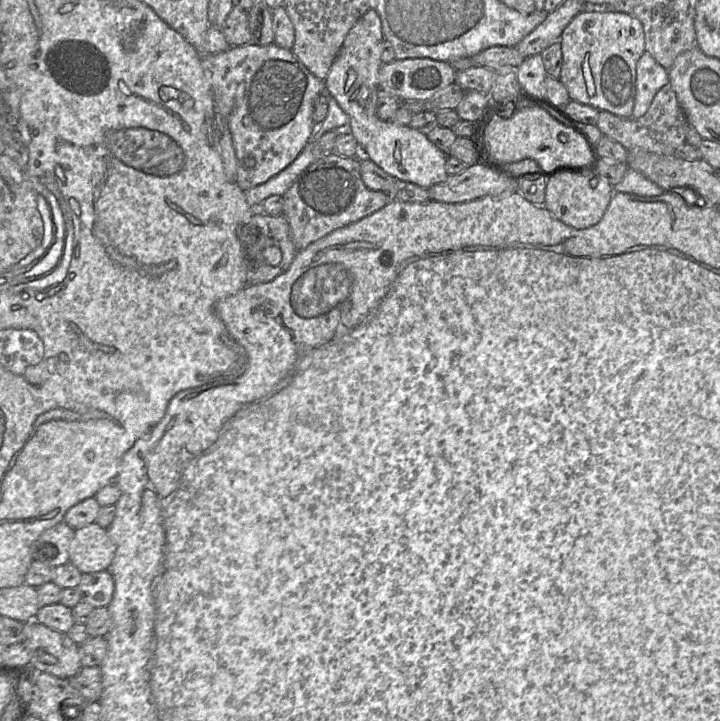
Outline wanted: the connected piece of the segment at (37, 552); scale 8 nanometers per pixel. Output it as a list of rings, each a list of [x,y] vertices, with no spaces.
[[[65,522],[44,531],[34,543],[33,559],[51,567],[68,563],[74,531]]]

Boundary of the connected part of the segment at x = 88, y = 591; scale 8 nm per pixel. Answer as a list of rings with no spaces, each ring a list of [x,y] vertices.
[[[108,570],[82,574],[77,588],[81,601],[93,608],[108,607],[114,595],[114,579]]]

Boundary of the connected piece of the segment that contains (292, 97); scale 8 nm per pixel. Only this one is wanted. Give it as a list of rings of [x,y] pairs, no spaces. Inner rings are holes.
[[[254,43],[241,46],[232,46],[223,52],[203,55],[202,62],[205,75],[212,88],[212,95],[214,99],[214,115],[215,111],[220,112],[226,119],[231,132],[235,155],[237,158],[237,173],[235,181],[245,192],[250,188],[266,182],[271,177],[278,174],[280,171],[286,168],[304,149],[305,145],[311,138],[311,135],[313,135],[316,131],[316,125],[320,124],[315,123],[313,120],[314,103],[320,94],[326,93],[325,80],[314,76],[302,63],[302,61],[293,54],[292,50],[280,47],[275,43],[264,46],[256,45]],[[249,158],[253,158],[255,160],[255,165],[253,167],[246,166],[246,159]]]

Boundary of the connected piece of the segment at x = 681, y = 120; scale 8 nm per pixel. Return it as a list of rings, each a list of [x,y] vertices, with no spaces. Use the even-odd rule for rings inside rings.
[[[671,84],[663,86],[655,95],[647,112],[640,118],[624,118],[608,111],[599,111],[596,126],[603,135],[621,143],[628,151],[647,151],[658,155],[674,155],[686,143],[688,120]]]

